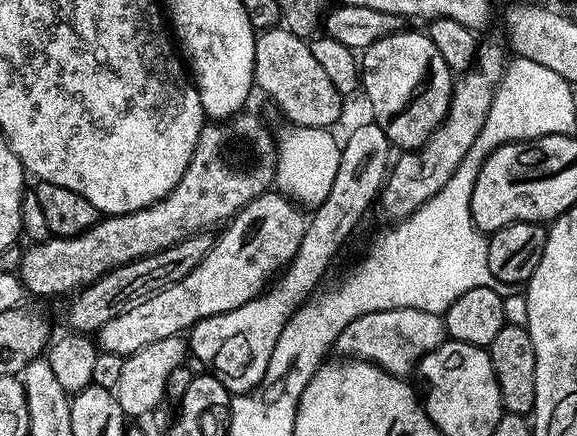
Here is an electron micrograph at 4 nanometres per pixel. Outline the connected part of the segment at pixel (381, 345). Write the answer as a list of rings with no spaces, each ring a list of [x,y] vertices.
[[[397,308],[396,310],[380,310],[379,312],[369,312],[368,314],[364,314],[360,318],[356,318],[352,322],[348,322],[348,326],[344,326],[344,330],[339,334],[339,336],[334,339],[332,348],[336,353],[339,352],[339,357],[349,358],[351,360],[366,360],[370,364],[376,364],[378,367],[383,368],[386,372],[391,372],[392,375],[397,376],[399,378],[406,378],[415,371],[416,365],[419,360],[424,359],[432,350],[436,350],[439,346],[447,340],[446,334],[446,321],[443,319],[441,315],[437,312],[429,312],[428,310],[416,310],[415,308]]]

